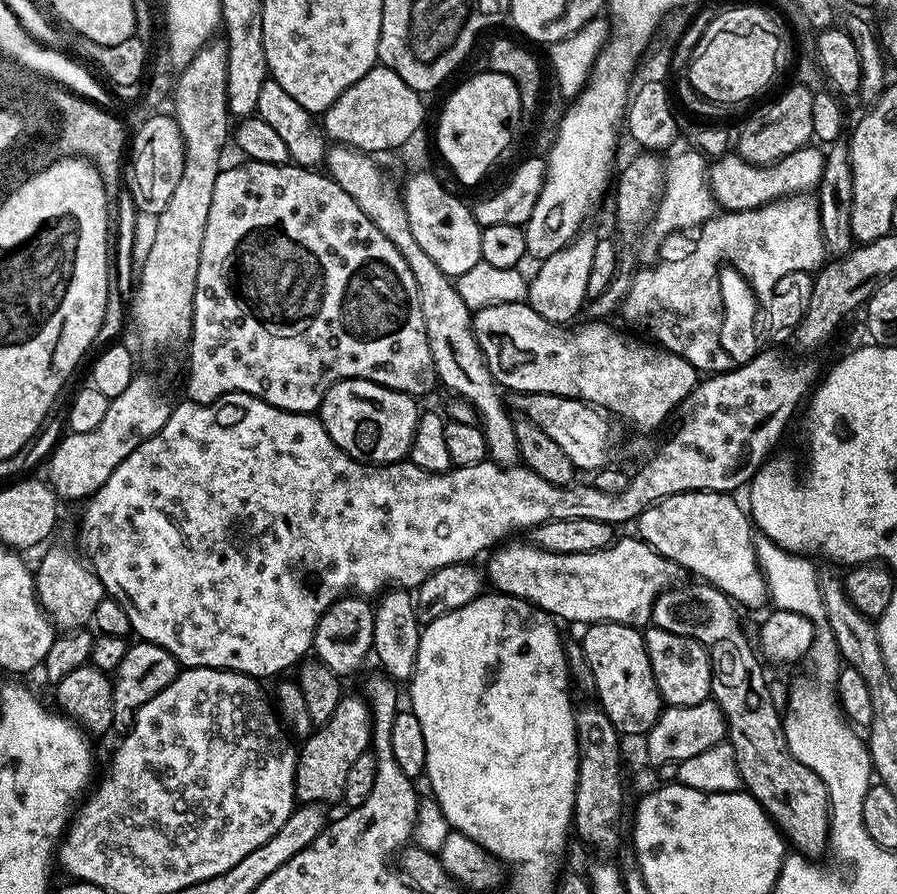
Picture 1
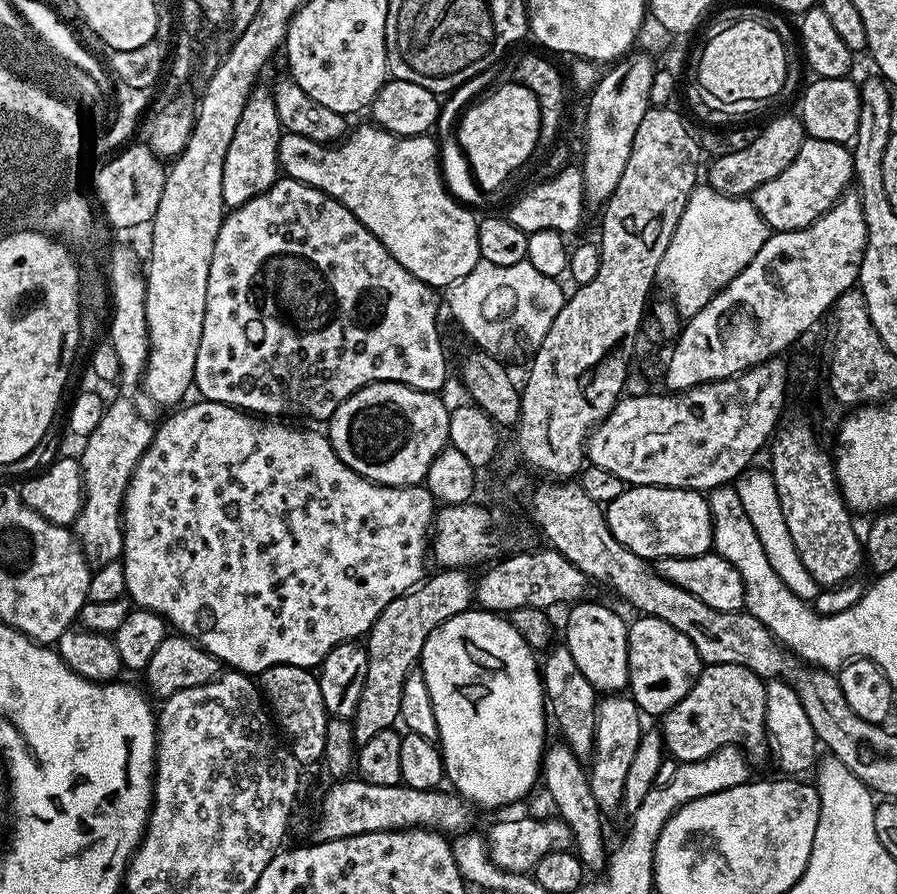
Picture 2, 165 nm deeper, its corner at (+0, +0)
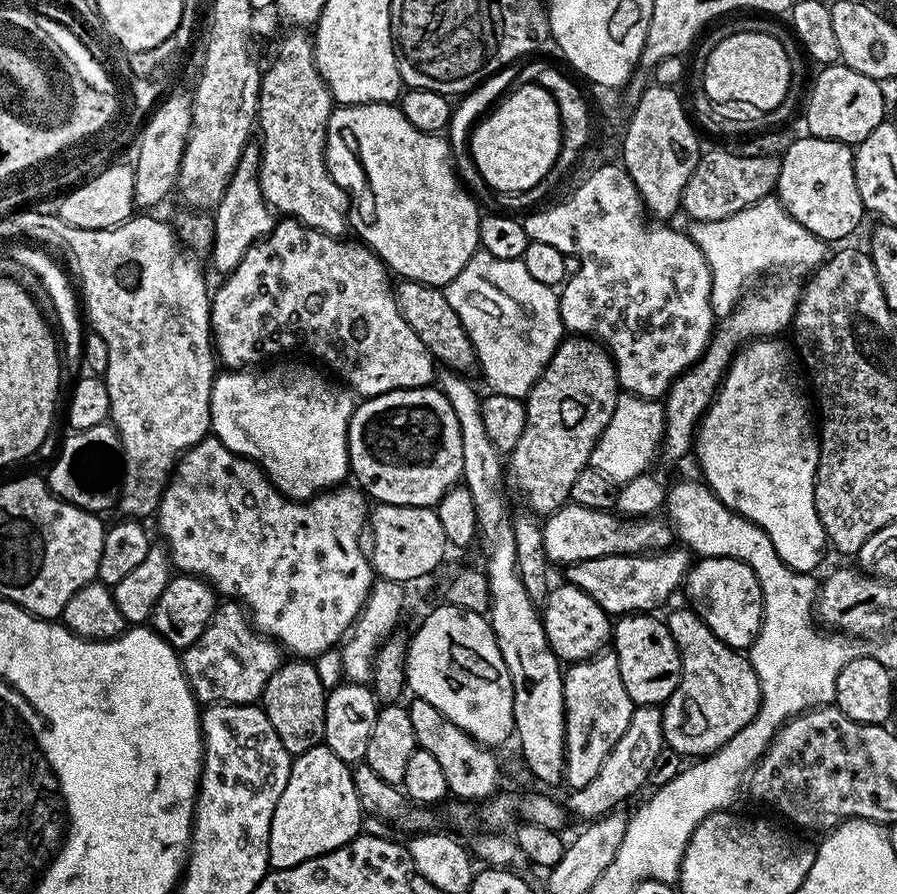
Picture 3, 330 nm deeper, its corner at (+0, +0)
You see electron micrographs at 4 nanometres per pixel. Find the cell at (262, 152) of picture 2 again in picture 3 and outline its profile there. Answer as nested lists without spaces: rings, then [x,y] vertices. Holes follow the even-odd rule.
[[[249,142],[244,147],[238,166],[226,186],[226,194],[222,194],[222,198],[216,203],[212,216],[214,238],[210,255],[212,255],[213,266],[220,271],[220,274],[233,272],[238,262],[242,262],[249,246],[272,231],[274,213],[264,201],[259,174],[260,150],[255,143]]]

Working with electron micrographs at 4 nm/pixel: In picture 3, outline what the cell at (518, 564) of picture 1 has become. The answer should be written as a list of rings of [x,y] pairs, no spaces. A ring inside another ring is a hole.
[[[725,556],[697,559],[684,577],[682,592],[683,595],[688,595],[687,603],[692,611],[702,618],[702,622],[706,622],[706,626],[710,626],[712,633],[723,644],[737,650],[751,649],[762,626],[764,599],[762,586],[754,570],[750,570],[746,562],[738,562]]]

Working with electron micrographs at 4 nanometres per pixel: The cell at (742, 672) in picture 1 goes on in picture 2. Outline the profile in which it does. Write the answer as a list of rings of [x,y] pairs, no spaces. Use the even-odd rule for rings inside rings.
[[[733,664],[701,667],[699,678],[694,686],[690,686],[690,694],[686,694],[678,706],[665,712],[662,717],[662,735],[667,755],[676,762],[701,760],[714,751],[712,740],[720,740],[716,742],[721,745],[743,746],[749,757],[769,755],[770,748],[766,743],[767,697],[765,681],[748,668]]]

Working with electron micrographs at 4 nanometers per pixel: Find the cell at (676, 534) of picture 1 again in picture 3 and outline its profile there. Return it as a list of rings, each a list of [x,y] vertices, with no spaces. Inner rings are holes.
[[[566,503],[543,521],[544,550],[553,565],[577,564],[603,556],[630,556],[662,552],[674,544],[671,524],[664,518],[625,518],[615,511],[586,510],[586,506]]]

